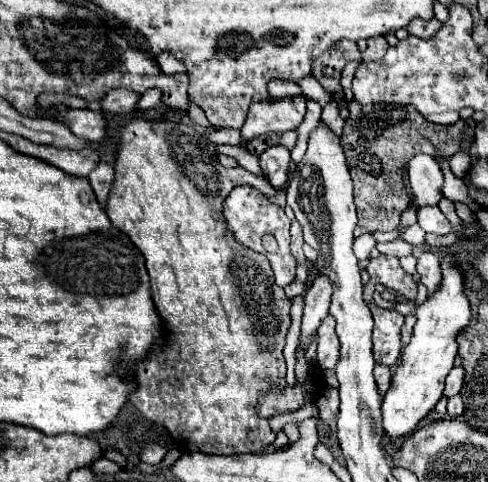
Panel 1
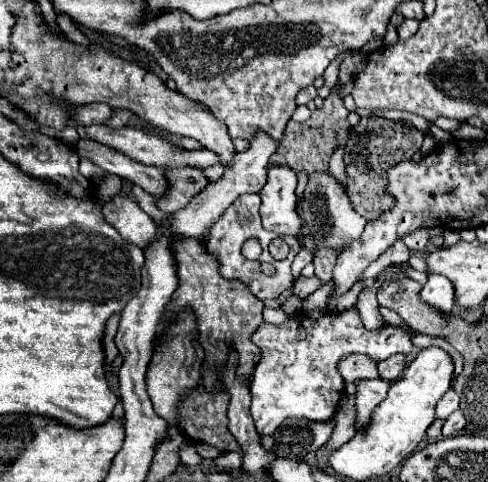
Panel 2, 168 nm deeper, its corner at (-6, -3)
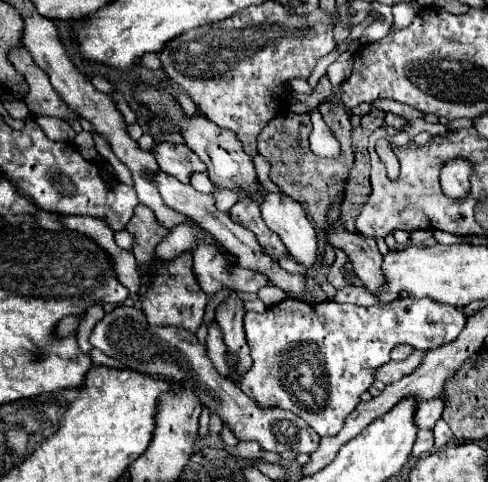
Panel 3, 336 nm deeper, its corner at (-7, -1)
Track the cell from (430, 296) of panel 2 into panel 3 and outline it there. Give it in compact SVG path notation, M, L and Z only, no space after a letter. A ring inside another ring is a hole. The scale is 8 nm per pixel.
M404 297L388 305L374 307L340 305L336 301L304 303L298 299L284 299L282 303L268 307L264 313L248 311L244 315L244 331L254 365L248 373L238 377L238 385L260 409L288 409L302 417L318 435L336 435L344 417L360 401L360 395L372 387L372 371L390 361L392 347L406 343L418 351L430 351L454 341L464 329L464 323L466 315L462 311L444 303L436 303L430 297Z

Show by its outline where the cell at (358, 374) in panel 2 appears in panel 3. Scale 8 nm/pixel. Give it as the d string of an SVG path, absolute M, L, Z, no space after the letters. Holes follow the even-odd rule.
M414 351L406 361L402 363L386 363L386 365L380 365L376 371L374 371L374 377L380 379L384 385L392 385L396 381L400 381L404 375L412 373L418 365L420 365L420 359L422 359L422 351Z

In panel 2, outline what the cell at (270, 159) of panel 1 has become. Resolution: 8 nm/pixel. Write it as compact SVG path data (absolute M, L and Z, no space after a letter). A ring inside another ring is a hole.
M287 165L269 169L269 179L261 189L261 221L267 231L301 237L303 221L297 213L297 175Z

